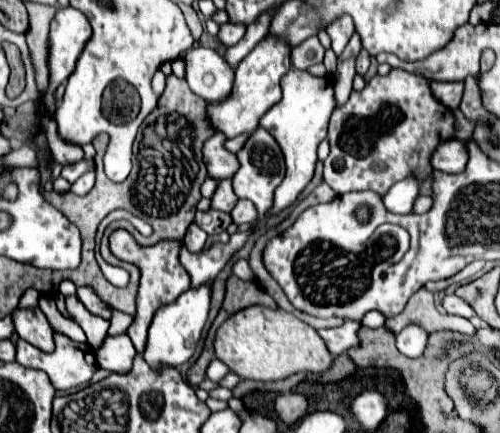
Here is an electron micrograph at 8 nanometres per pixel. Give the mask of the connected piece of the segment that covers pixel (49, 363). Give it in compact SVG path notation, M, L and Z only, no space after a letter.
M55 333L55 351L53 353L43 353L23 339L17 341L17 363L23 367L45 371L56 390L69 390L93 377L93 373L97 369L97 359L95 359L95 351L93 351L93 355L87 355L87 353L89 353L89 347L75 343L69 337L59 335L59 333Z

